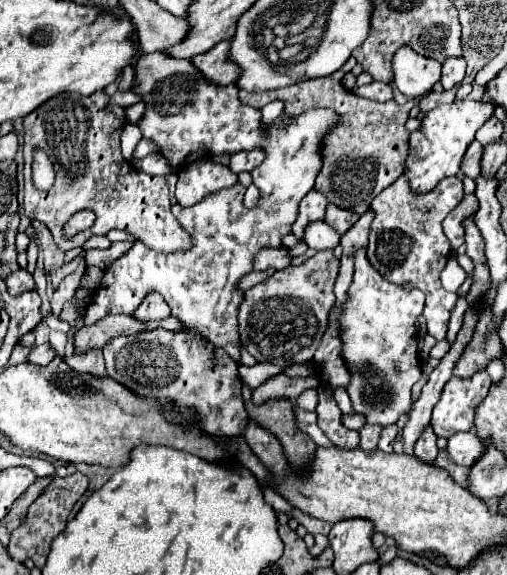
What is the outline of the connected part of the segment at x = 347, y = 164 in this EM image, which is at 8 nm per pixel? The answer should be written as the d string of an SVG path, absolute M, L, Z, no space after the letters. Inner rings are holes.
M351 56L338 71L334 71L334 75L322 79L306 79L302 83L294 83L294 87L274 91L240 91L240 101L250 107L264 107L274 99L282 99L286 105L284 111L288 115L300 115L316 107L334 109L340 115L340 123L324 137L324 163L314 189L324 193L330 203L364 215L364 211L370 209L372 199L404 173L406 155L410 153L410 133L406 131L406 121L410 117L410 109L418 105L426 95L414 97L404 105L398 105L396 101L378 103L356 97L344 89L343 85L344 75L356 64L356 59Z

